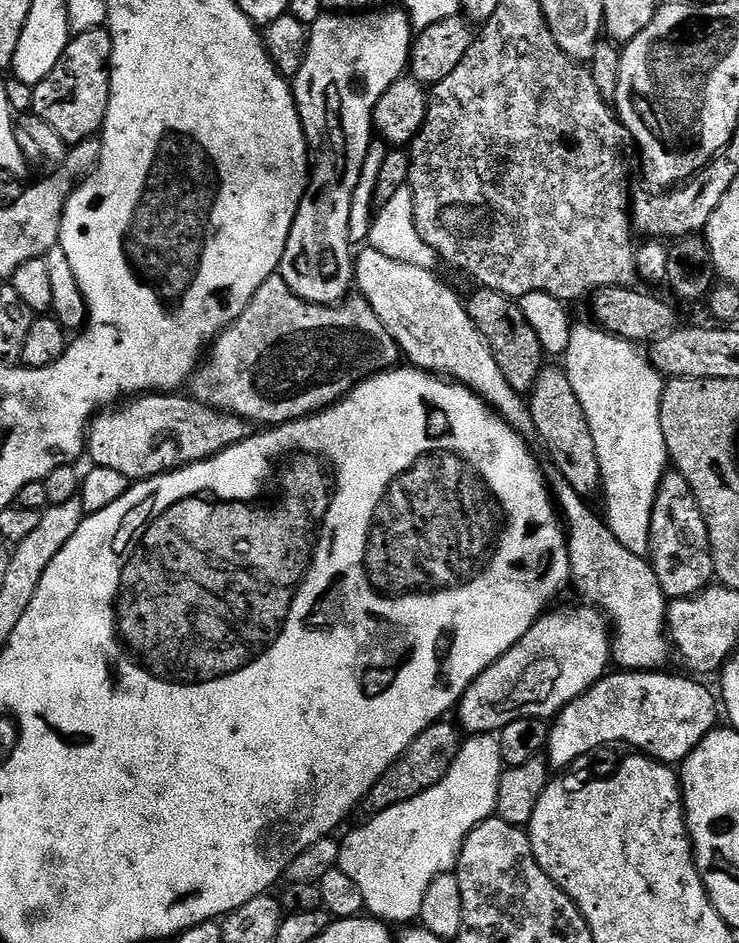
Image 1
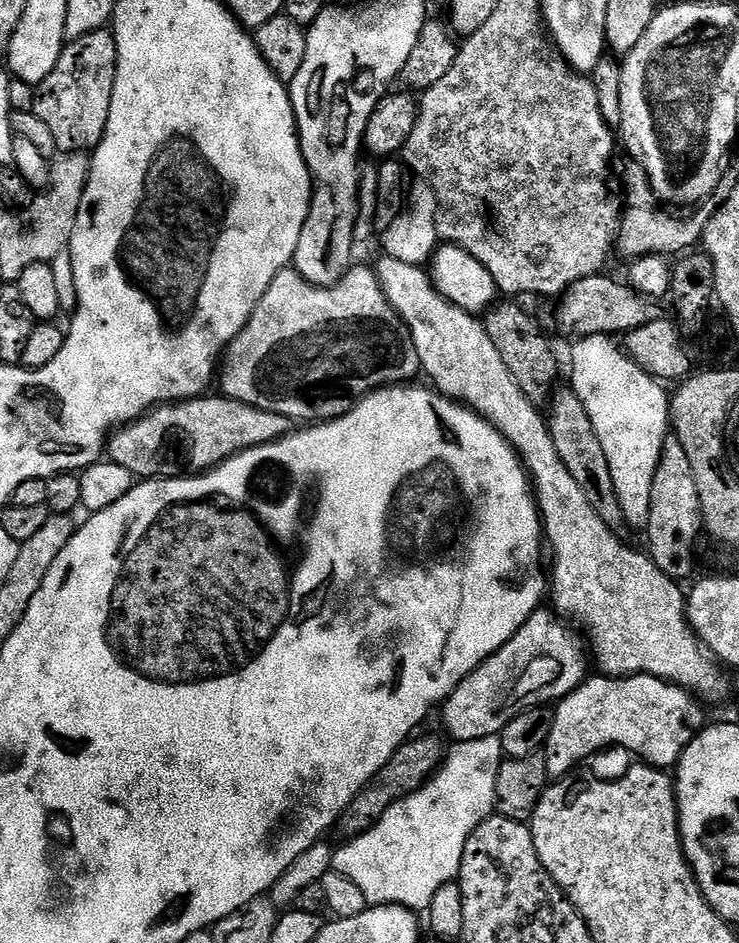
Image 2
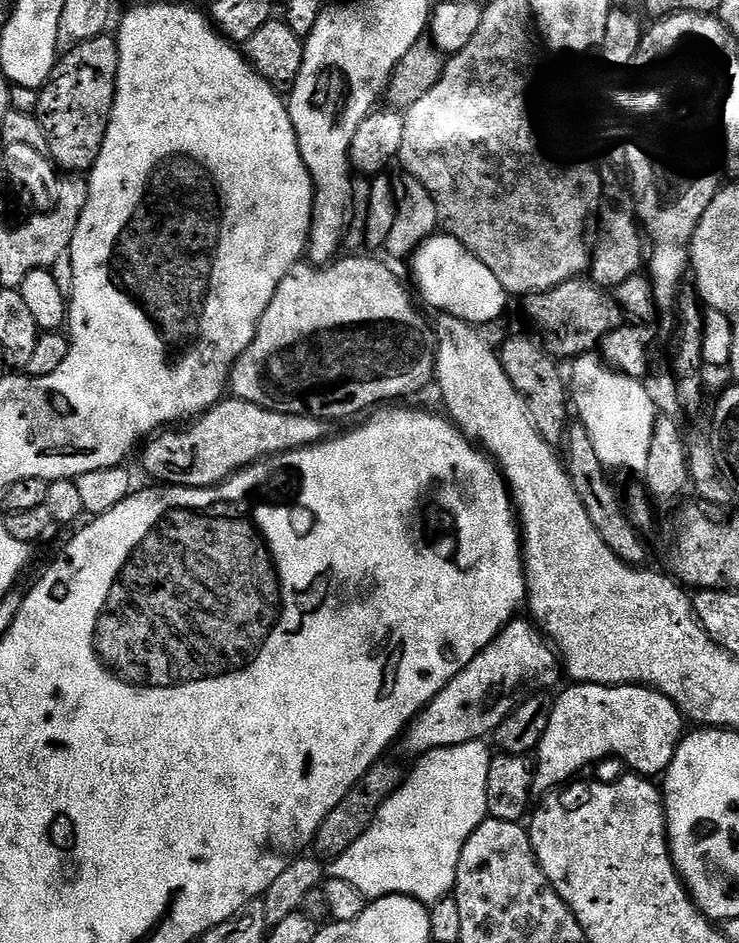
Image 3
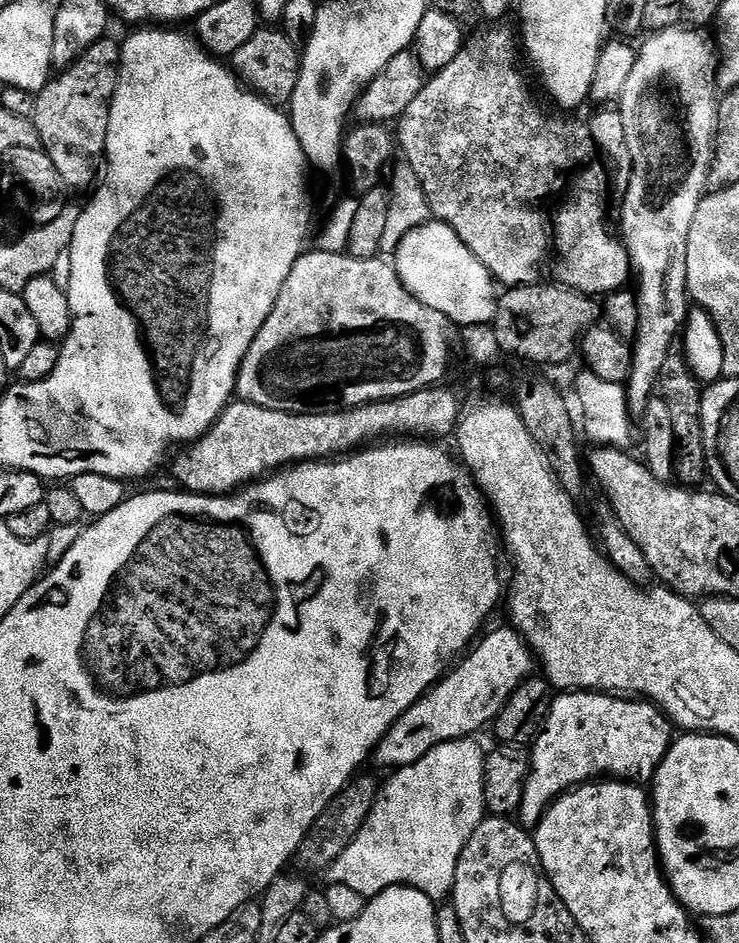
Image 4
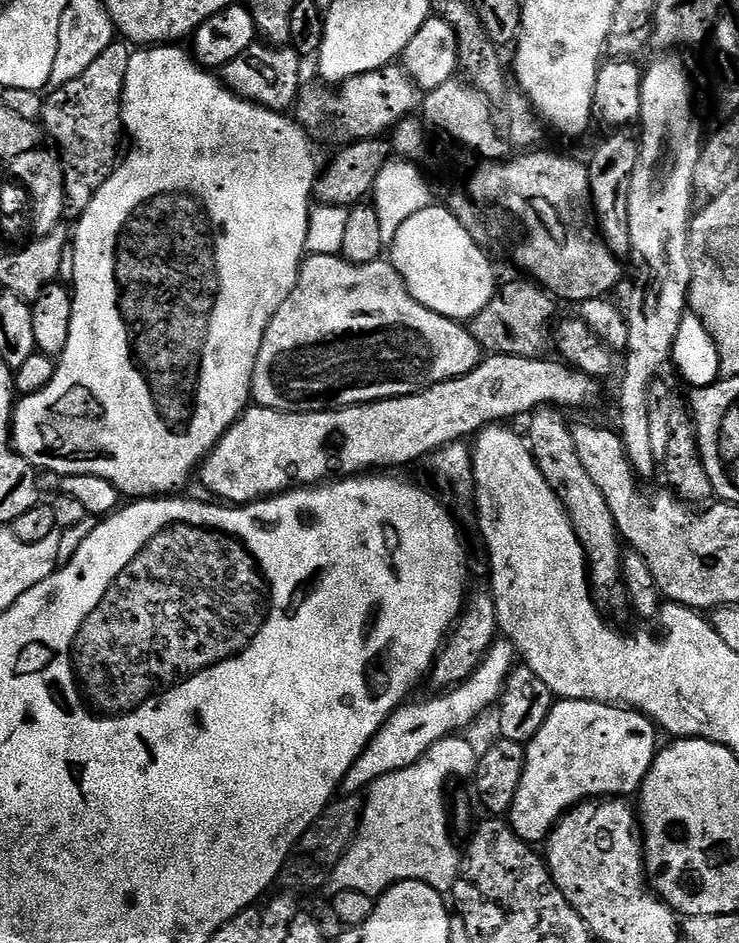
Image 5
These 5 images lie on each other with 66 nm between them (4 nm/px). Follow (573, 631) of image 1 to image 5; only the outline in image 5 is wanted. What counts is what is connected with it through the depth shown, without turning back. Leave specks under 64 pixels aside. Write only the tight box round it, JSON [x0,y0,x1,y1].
[342,638,517,796]

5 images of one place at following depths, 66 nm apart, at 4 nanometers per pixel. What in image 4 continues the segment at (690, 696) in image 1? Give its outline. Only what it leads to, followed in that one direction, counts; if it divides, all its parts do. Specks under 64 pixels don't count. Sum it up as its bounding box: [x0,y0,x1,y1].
[518,692,673,830]

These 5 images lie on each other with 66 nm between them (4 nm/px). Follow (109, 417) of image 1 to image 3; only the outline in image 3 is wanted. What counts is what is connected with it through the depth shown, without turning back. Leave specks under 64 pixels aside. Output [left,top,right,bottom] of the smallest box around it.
[139,398,329,488]

